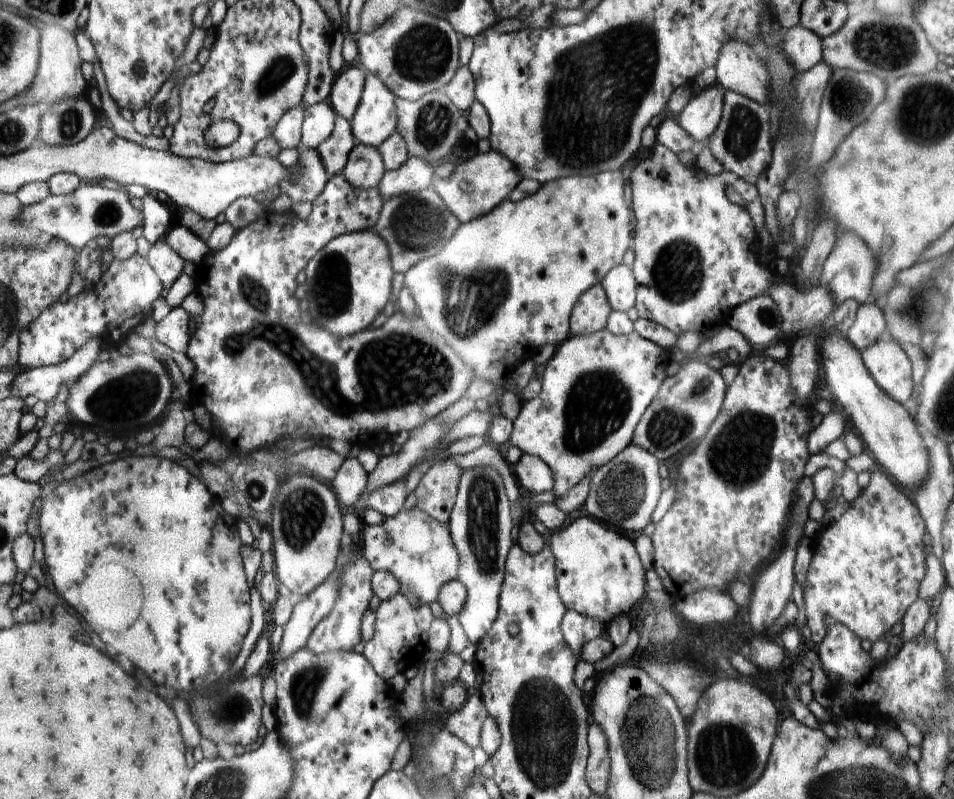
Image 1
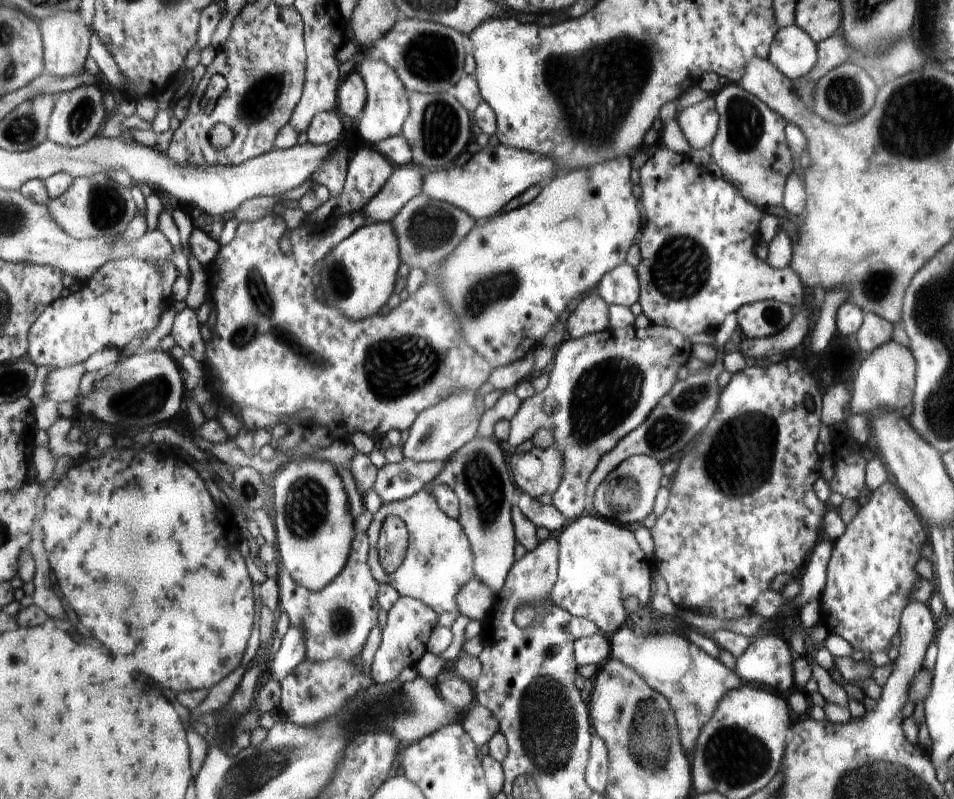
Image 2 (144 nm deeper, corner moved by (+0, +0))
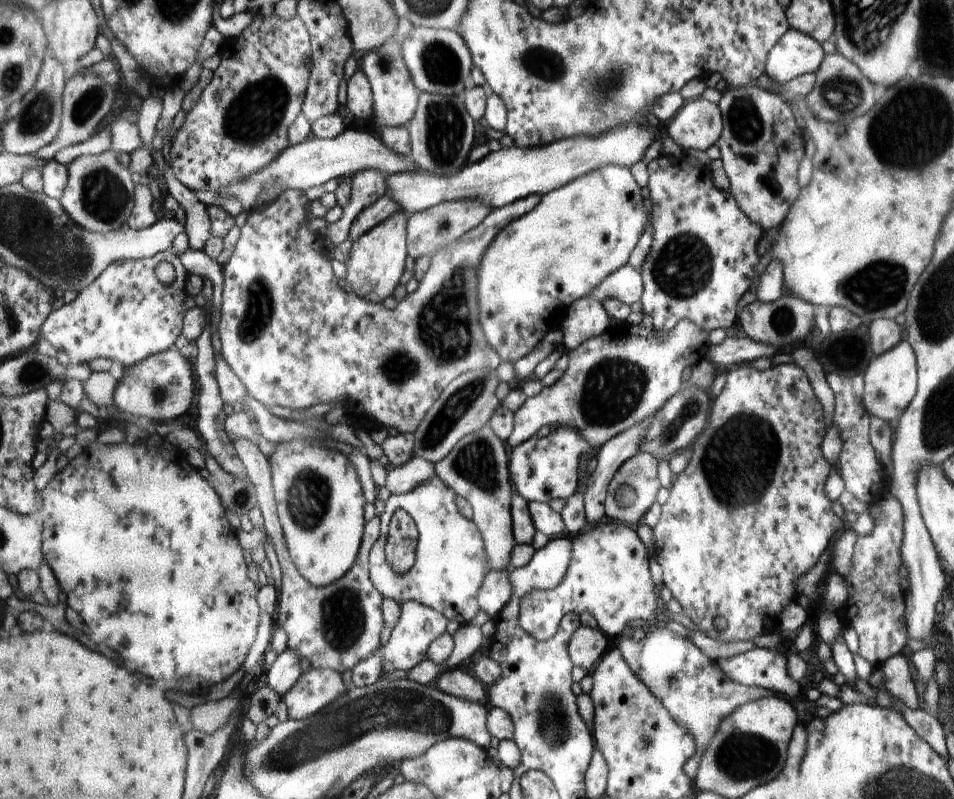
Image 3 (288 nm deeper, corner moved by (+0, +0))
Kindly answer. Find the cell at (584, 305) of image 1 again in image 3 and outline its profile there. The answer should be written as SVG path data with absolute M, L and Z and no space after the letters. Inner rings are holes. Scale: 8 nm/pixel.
M589 298L575 300L567 310L567 320L563 322L565 350L575 350L583 342L601 336L609 326L609 314L601 302Z

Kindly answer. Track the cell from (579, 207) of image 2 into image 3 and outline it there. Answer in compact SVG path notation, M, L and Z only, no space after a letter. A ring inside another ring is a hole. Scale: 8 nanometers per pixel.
M621 166L599 168L597 172L543 196L543 202L533 212L515 220L499 234L483 260L479 300L483 304L483 328L489 346L497 348L503 360L511 364L531 356L551 330L563 328L567 310L575 300L589 298L605 278L623 268L643 232L645 220L641 190L633 182L629 170Z

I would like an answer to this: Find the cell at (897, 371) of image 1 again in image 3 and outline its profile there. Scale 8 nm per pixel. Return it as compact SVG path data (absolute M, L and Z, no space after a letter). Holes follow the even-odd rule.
M901 340L889 352L873 358L863 372L861 400L865 404L865 410L871 416L877 416L885 422L891 422L891 424L897 422L915 392L917 392L917 360L913 358L913 348L907 340Z

